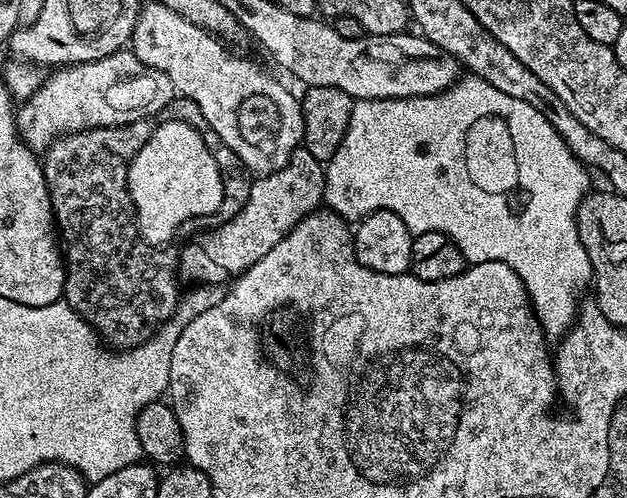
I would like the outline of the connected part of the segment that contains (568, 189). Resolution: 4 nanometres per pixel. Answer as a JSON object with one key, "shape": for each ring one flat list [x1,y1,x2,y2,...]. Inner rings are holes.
{"shape":[[473,75,463,76,454,82,451,89,445,89,442,93,427,97,355,100,348,131,340,147,336,147,336,155,332,155,332,159,325,162,324,168,326,170,325,208,332,213,340,214,346,222,357,223,370,213,387,209,400,215,400,219,404,219,411,235,443,233,449,241,456,243,456,247,462,252,462,257,470,265,499,261,508,263,508,267,512,267,512,271,520,275,526,288,526,296,529,297,530,305,534,309,534,315,538,318,539,326,547,338,565,337,571,325,574,324,574,318,578,316,580,308,578,296,588,289,592,281,588,251,584,251,584,243,580,243,580,231,576,223,580,203,591,188,591,174,582,162,574,158,572,151,568,151,564,139,556,135,552,123,548,123,548,119,544,119,544,115,536,107,528,107,528,103,520,103,520,99,512,99,512,95,504,95,504,91,496,91,496,87,484,83,484,79]]}

